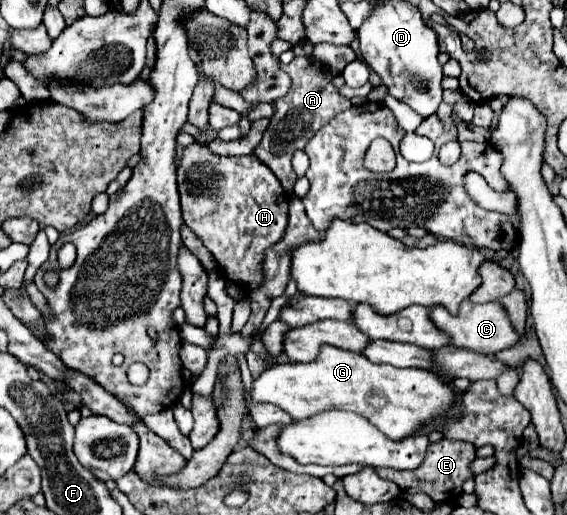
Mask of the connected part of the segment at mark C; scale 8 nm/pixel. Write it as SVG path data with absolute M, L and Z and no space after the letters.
M464 300L460 304L458 314L450 314L446 308L442 306L432 306L430 308L430 320L434 322L434 326L444 332L450 338L452 346L458 348L466 348L466 350L474 350L478 354L492 354L504 348L510 348L518 342L518 334L514 332L506 312L502 310L500 302L486 302L486 304L472 304L468 300Z

